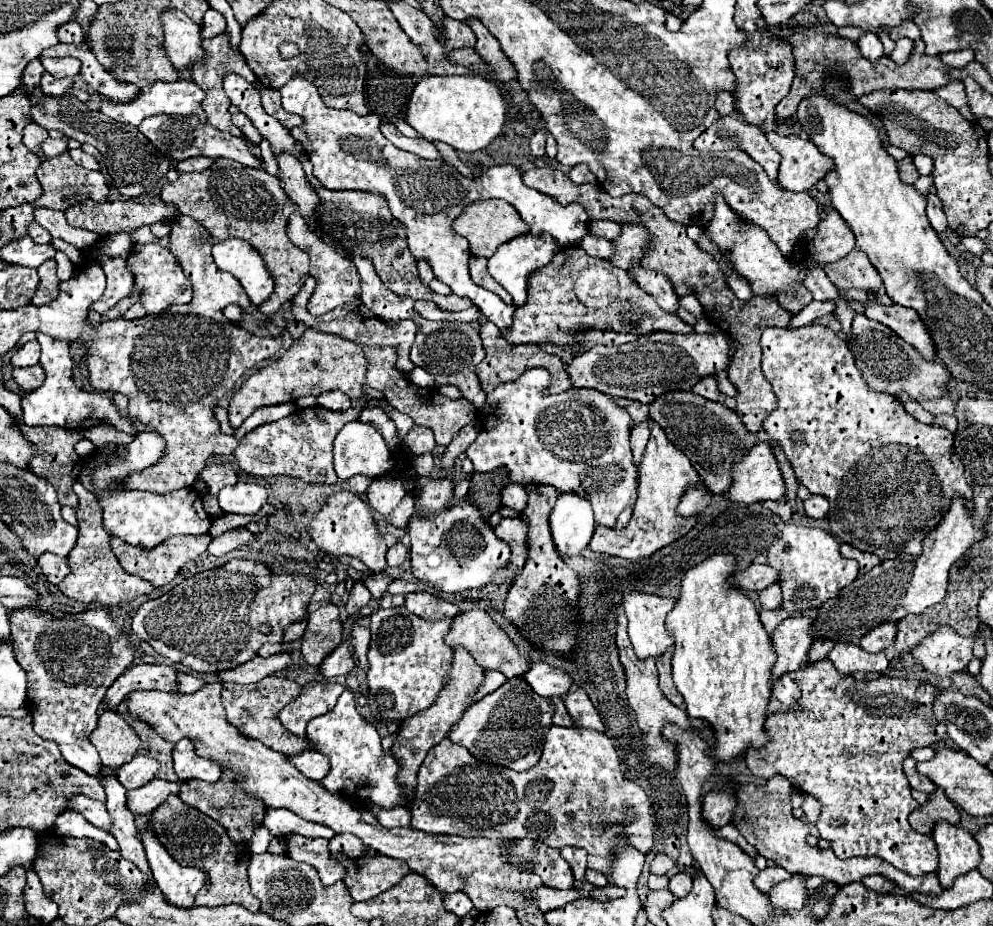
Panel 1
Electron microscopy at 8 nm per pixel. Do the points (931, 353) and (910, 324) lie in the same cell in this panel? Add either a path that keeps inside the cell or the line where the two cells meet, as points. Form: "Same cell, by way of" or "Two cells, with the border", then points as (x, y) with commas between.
Same cell, by way of (918, 338)

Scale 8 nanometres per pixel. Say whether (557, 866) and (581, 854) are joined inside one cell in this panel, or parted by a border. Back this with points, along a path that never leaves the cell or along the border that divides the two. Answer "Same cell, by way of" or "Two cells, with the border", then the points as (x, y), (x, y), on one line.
Two cells, with the border (560, 850), (560, 854), (563, 856), (563, 859), (566, 859), (569, 862), (569, 865), (573, 870), (573, 877), (575, 878), (577, 885)

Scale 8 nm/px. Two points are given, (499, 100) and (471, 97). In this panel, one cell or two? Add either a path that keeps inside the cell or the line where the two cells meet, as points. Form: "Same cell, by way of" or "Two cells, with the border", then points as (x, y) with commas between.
Same cell, by way of (485, 102)

